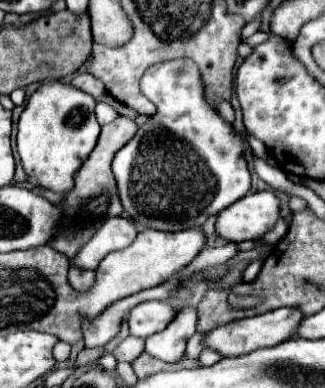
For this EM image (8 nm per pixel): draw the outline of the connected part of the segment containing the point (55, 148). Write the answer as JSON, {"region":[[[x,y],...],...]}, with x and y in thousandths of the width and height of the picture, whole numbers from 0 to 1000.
{"region":[[[132,211],[83,258],[52,335],[52,392],[89,454],[108,454],[126,485],[200,500],[225,485],[225,448],[268,412],[305,356],[292,304],[292,253],[212,211]]]}

